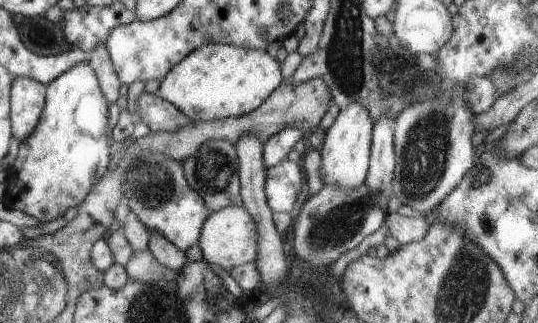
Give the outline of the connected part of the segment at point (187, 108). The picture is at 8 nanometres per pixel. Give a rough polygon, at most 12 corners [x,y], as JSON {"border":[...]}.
{"border":[[209,42],[154,94],[193,121],[250,114],[281,82],[265,49]]}

